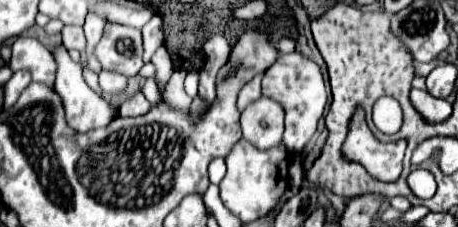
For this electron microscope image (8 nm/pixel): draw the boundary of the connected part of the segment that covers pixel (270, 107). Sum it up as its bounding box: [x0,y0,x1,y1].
[240,96,284,150]

